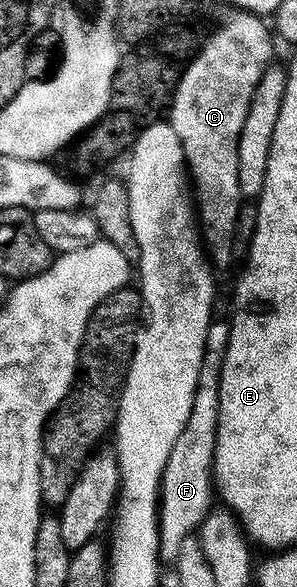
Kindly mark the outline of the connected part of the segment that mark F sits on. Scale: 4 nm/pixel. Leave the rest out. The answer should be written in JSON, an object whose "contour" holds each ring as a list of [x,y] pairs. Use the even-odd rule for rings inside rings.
{"contour":[[[213,322],[207,328],[203,365],[199,371],[191,413],[169,454],[169,462],[165,462],[159,483],[159,554],[167,562],[174,561],[179,555],[180,542],[198,529],[213,508],[211,496],[213,500],[215,439],[219,425],[219,375],[230,333],[226,323]]]}

